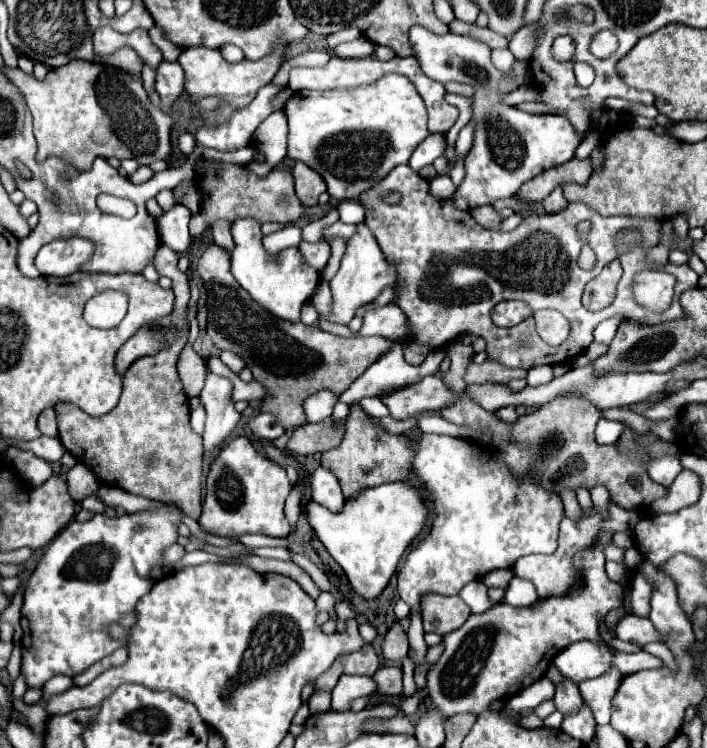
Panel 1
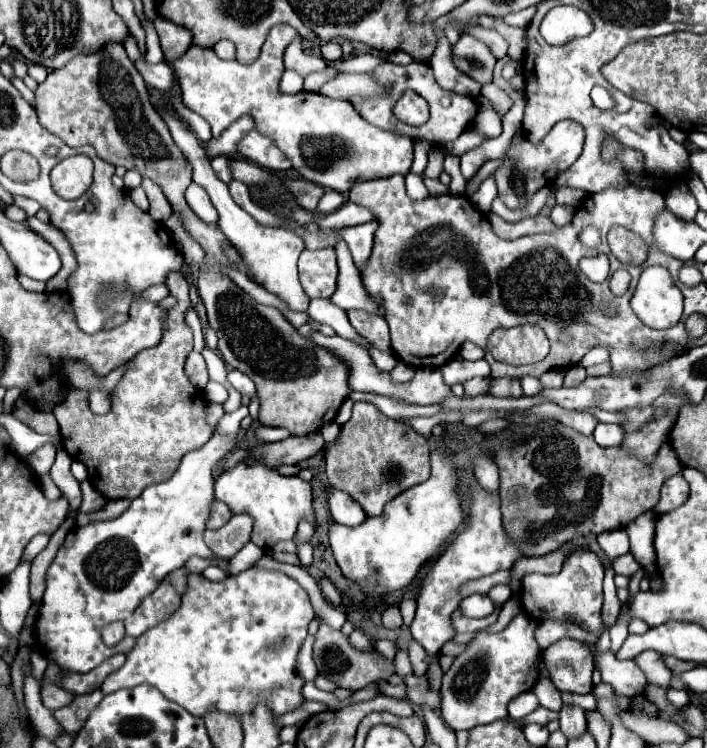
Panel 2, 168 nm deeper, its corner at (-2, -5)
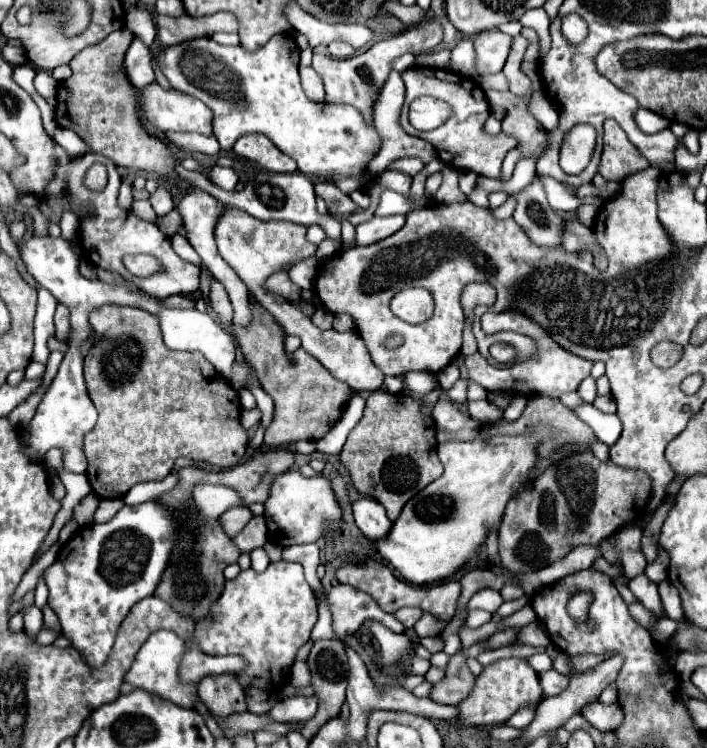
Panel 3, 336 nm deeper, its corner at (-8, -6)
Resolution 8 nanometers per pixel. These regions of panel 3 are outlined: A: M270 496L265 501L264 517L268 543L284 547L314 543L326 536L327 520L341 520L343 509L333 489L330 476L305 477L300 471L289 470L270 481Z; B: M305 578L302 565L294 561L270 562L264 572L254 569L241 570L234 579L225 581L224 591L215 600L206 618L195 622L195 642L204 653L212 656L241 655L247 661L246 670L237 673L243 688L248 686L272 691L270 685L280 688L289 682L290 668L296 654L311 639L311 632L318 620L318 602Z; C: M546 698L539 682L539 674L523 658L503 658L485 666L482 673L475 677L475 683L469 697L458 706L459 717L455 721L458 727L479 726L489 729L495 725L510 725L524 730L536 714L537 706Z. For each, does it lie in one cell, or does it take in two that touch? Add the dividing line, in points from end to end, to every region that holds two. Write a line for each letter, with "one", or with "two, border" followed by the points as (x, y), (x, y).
A: one
B: one
C: two, border (535, 707), (532, 705), (522, 707), (504, 723)

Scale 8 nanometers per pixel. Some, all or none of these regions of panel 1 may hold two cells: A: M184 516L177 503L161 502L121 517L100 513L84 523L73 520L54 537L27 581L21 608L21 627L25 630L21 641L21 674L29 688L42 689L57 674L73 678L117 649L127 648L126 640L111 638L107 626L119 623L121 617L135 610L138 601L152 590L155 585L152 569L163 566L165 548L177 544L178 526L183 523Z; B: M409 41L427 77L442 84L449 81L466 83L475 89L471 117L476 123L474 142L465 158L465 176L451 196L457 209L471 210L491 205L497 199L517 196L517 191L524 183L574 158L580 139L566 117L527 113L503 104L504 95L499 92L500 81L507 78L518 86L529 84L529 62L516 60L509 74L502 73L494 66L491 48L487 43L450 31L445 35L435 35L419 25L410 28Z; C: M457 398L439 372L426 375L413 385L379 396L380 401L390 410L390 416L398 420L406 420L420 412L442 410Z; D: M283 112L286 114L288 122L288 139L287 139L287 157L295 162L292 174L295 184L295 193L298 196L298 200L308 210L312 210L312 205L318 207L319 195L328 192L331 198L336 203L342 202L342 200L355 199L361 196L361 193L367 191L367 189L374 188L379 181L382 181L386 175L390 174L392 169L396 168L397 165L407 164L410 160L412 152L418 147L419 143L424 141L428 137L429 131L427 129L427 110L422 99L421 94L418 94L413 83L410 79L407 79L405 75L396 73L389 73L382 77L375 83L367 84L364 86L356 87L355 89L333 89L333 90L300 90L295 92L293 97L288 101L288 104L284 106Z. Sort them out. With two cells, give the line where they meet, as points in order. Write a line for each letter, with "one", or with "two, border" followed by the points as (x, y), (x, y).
A: one
B: one
C: one
D: two, border (295, 162), (299, 160), (309, 166), (323, 180), (327, 191)

